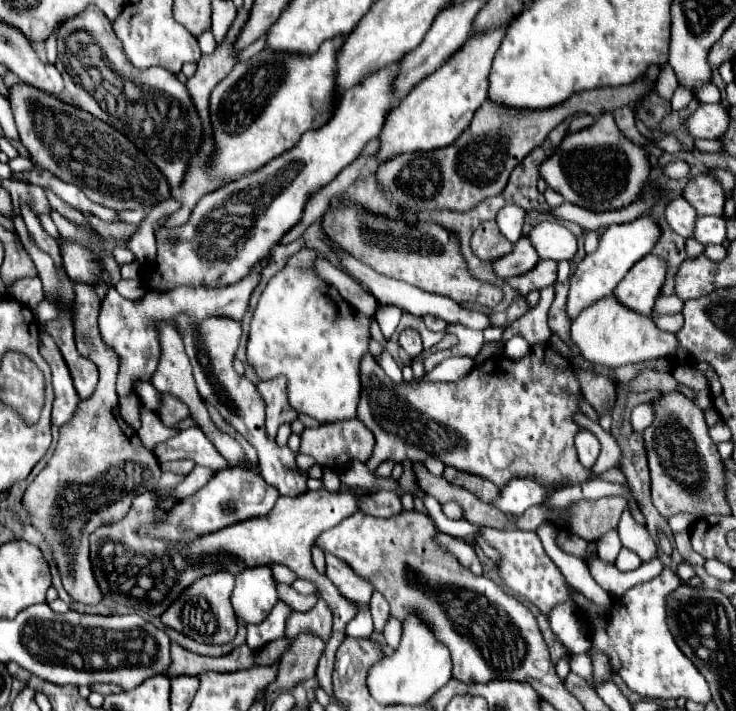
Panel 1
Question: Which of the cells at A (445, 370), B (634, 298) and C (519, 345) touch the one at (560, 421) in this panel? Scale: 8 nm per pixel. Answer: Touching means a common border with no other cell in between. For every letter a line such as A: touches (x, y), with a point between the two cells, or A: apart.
A: touches (447, 381)
B: apart
C: touches (518, 358)

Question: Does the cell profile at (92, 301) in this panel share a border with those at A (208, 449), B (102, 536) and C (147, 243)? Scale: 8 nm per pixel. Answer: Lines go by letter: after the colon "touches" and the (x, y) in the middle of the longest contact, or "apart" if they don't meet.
A: touches (156, 457)
B: touches (92, 564)
C: apart

